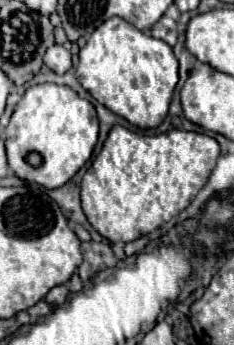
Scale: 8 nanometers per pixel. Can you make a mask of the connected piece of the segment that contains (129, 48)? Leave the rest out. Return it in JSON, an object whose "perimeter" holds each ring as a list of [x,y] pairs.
{"perimeter":[[[114,16],[102,22],[80,50],[76,74],[82,88],[114,114],[138,128],[154,128],[168,114],[168,104],[178,82],[178,60],[166,42]]]}

